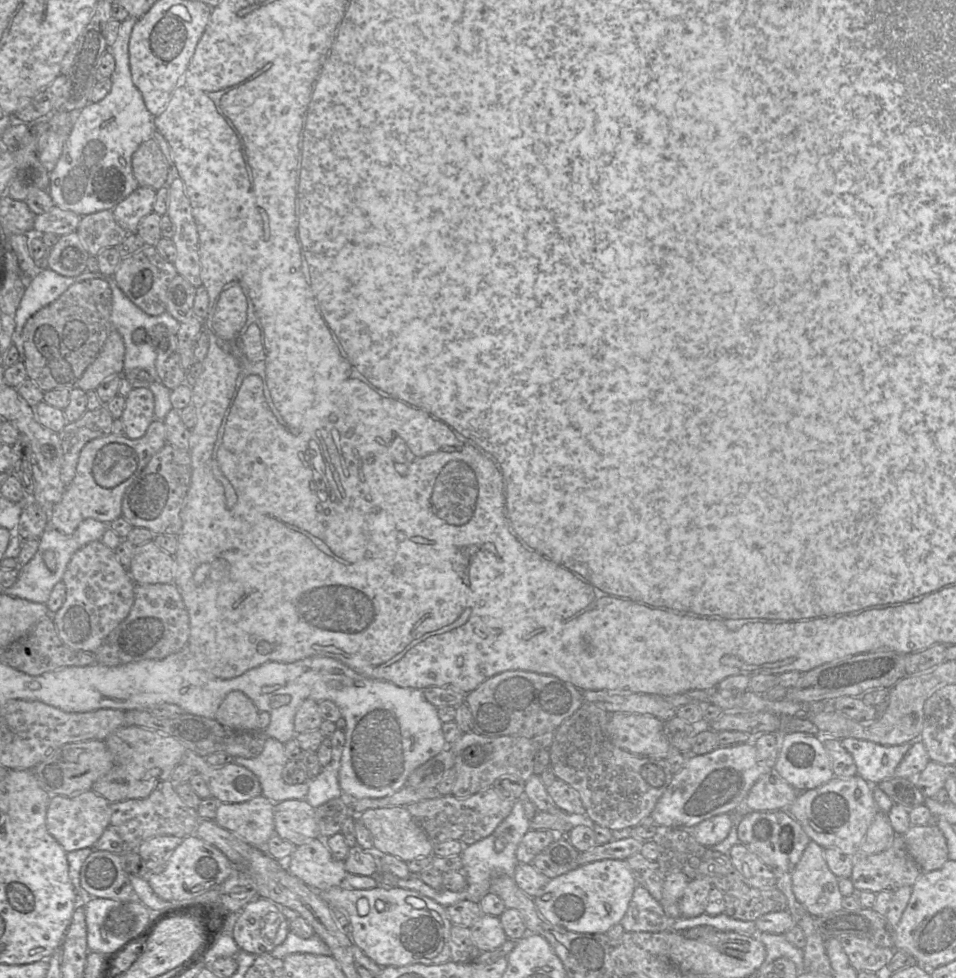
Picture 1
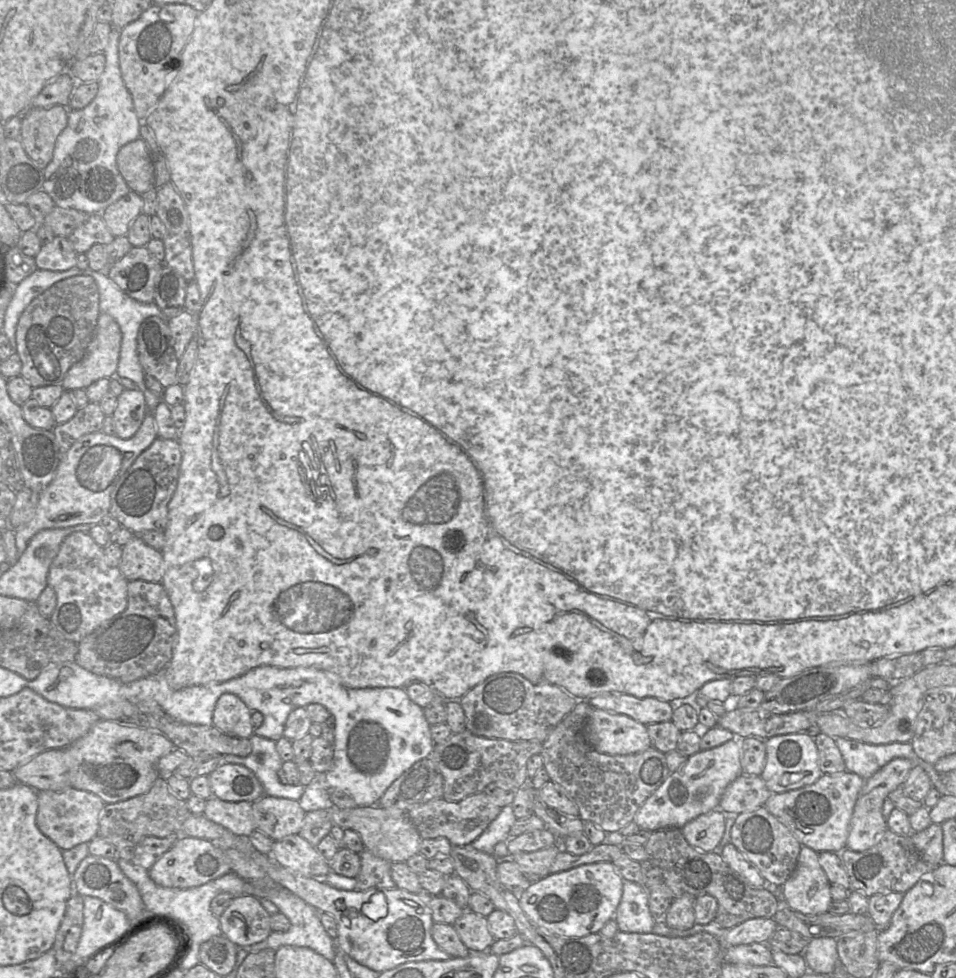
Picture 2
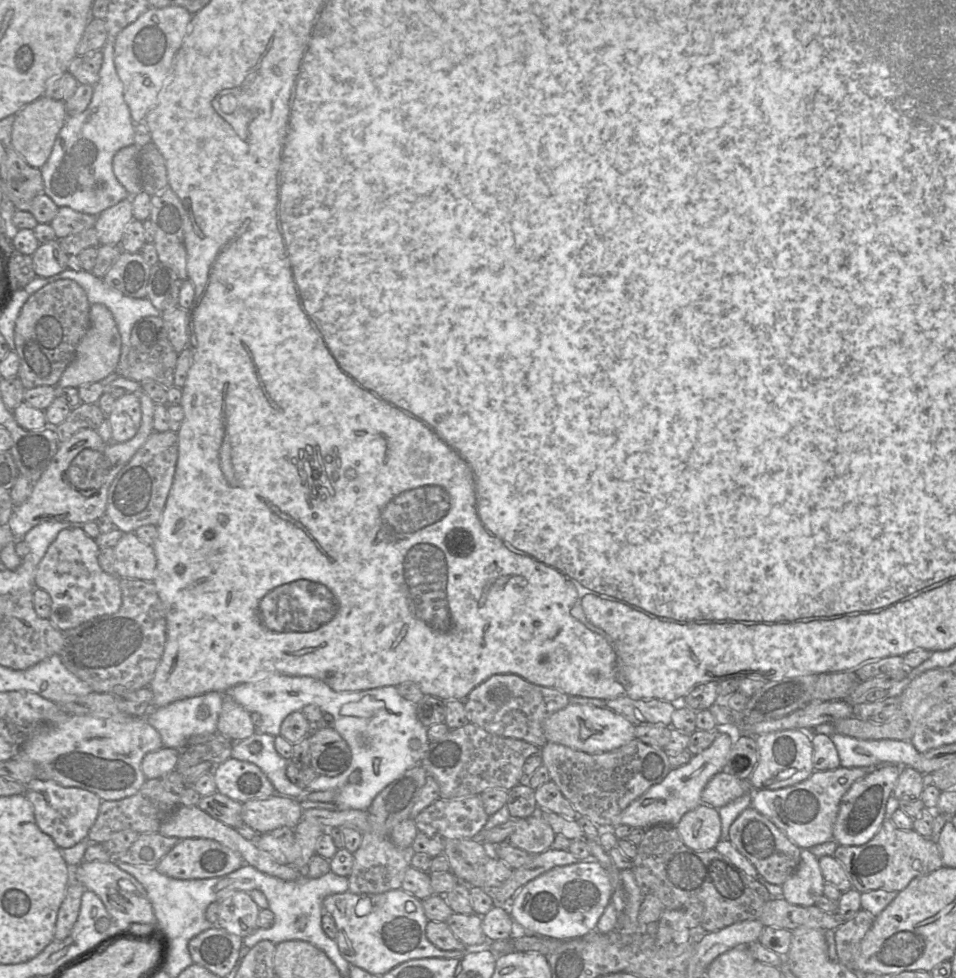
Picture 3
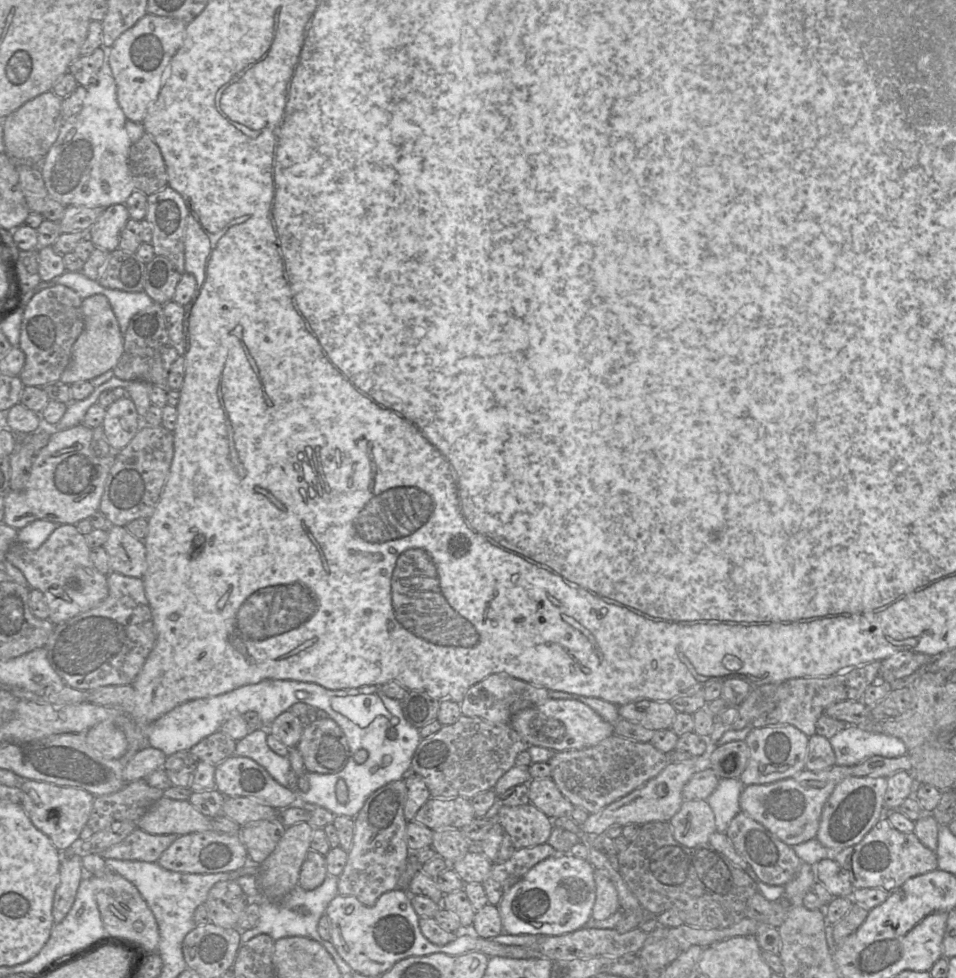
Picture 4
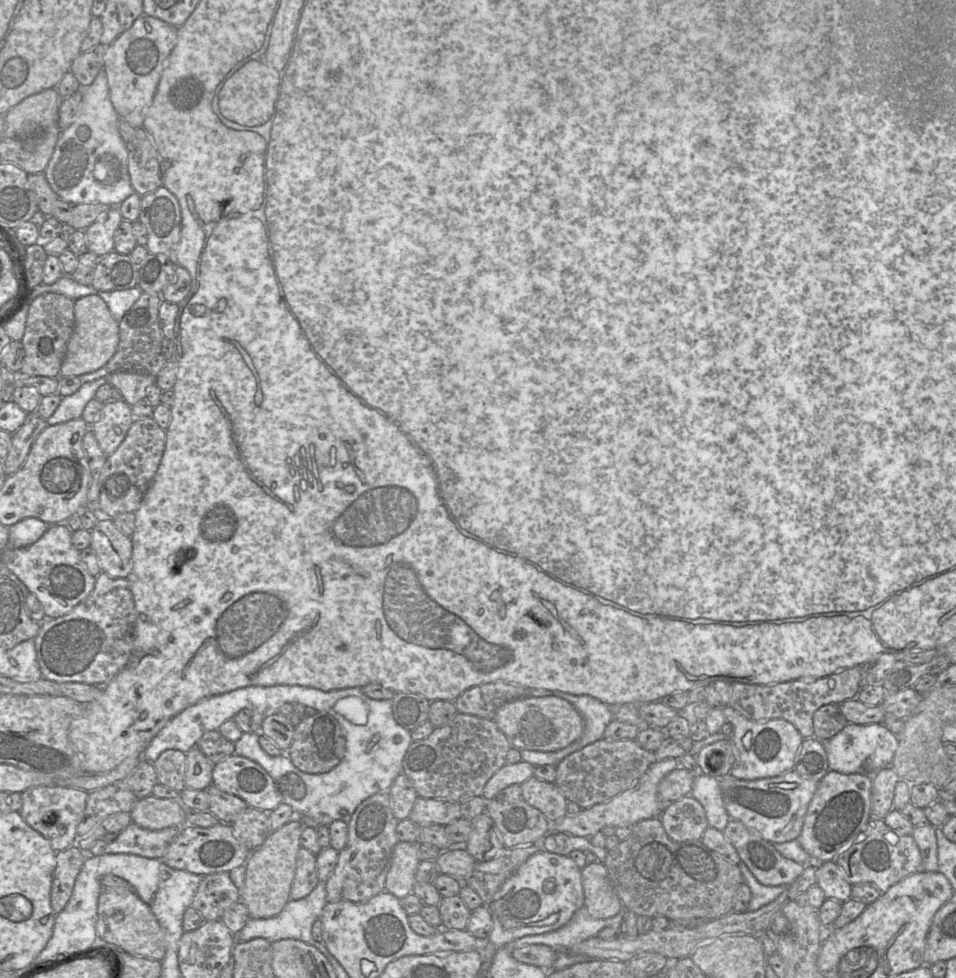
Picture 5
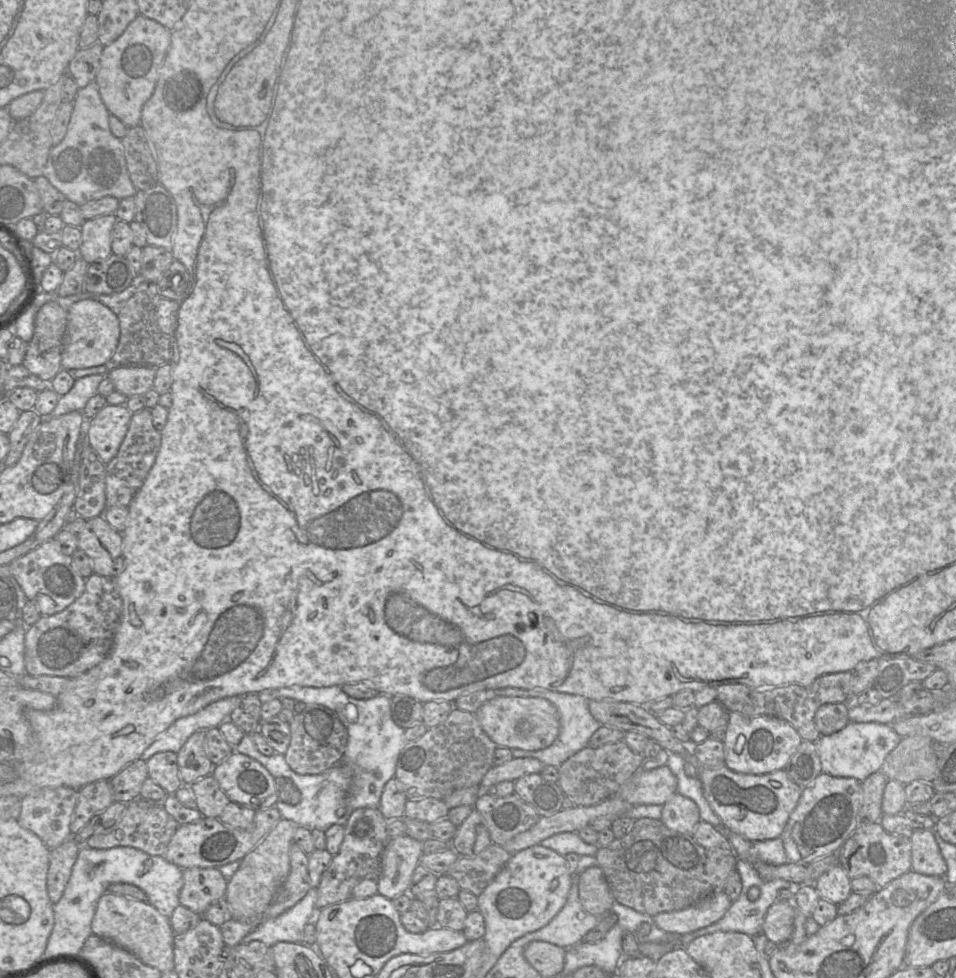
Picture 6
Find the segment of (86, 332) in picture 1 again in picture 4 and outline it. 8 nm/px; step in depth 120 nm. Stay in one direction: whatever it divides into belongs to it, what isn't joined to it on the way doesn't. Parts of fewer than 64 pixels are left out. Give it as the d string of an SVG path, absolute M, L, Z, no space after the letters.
M54 285L36 293L25 307L19 348L25 356L18 377L24 386L43 387L56 382L67 367L72 346L84 329L82 300L71 288Z

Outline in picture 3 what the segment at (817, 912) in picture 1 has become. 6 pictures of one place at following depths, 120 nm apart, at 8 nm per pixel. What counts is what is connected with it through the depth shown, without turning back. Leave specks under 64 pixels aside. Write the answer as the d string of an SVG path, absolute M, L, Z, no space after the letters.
M802 849L798 869L781 886L783 897L788 903L810 907L815 905L819 897L824 896L824 884L819 858L809 849Z

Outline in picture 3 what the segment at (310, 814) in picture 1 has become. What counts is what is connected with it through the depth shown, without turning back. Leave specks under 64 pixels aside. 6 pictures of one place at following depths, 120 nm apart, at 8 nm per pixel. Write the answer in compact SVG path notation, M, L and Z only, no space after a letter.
M275 794L242 803L241 818L258 834L264 834L280 827L294 829L302 813L300 802L295 798Z

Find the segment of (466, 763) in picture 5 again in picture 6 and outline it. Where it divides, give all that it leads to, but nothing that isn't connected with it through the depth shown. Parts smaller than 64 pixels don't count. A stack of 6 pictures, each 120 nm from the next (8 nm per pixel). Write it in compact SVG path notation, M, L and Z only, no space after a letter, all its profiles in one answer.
M453 708L442 724L429 728L422 737L406 743L399 754L396 765L394 777L397 786L408 800L436 798L444 801L456 790L479 786L485 774L492 767L492 760L497 747L484 732L475 714Z

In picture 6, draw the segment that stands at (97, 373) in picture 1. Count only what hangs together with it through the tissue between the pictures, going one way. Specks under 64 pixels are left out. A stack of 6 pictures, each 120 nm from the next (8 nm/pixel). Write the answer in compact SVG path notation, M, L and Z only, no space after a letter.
M93 299L72 304L67 310L67 327L61 353L62 369L84 369L104 365L116 350L119 334L117 315L107 306Z

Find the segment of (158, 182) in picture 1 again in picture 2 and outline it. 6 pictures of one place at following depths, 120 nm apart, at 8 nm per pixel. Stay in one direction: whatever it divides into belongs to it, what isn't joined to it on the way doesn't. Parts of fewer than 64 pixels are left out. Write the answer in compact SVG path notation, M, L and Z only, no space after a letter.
M138 138L117 154L117 167L131 191L143 194L154 187L154 159L147 143Z

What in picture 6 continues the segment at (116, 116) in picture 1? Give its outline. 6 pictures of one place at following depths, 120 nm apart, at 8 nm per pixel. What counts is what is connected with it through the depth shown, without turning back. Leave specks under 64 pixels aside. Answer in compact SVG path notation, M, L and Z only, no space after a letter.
M95 81L79 88L73 102L74 108L63 140L52 147L44 170L44 176L66 199L78 206L105 196L118 200L133 196L137 189L133 185L126 167L124 147L121 140L113 135L109 126L110 112L103 103Z

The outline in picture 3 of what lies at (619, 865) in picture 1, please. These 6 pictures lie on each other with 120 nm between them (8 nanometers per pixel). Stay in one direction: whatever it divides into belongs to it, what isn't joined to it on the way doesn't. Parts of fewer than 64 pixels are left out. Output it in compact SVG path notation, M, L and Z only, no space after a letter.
M594 859L557 866L524 885L509 904L516 927L524 932L556 940L570 940L596 931L606 906L614 900L614 888L605 869Z

